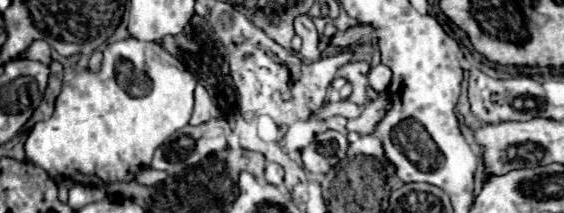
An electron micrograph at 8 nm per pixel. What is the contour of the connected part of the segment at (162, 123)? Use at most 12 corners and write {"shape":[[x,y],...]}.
{"shape":[[109,44],[25,140],[49,176],[129,182],[189,122],[197,80]]}

